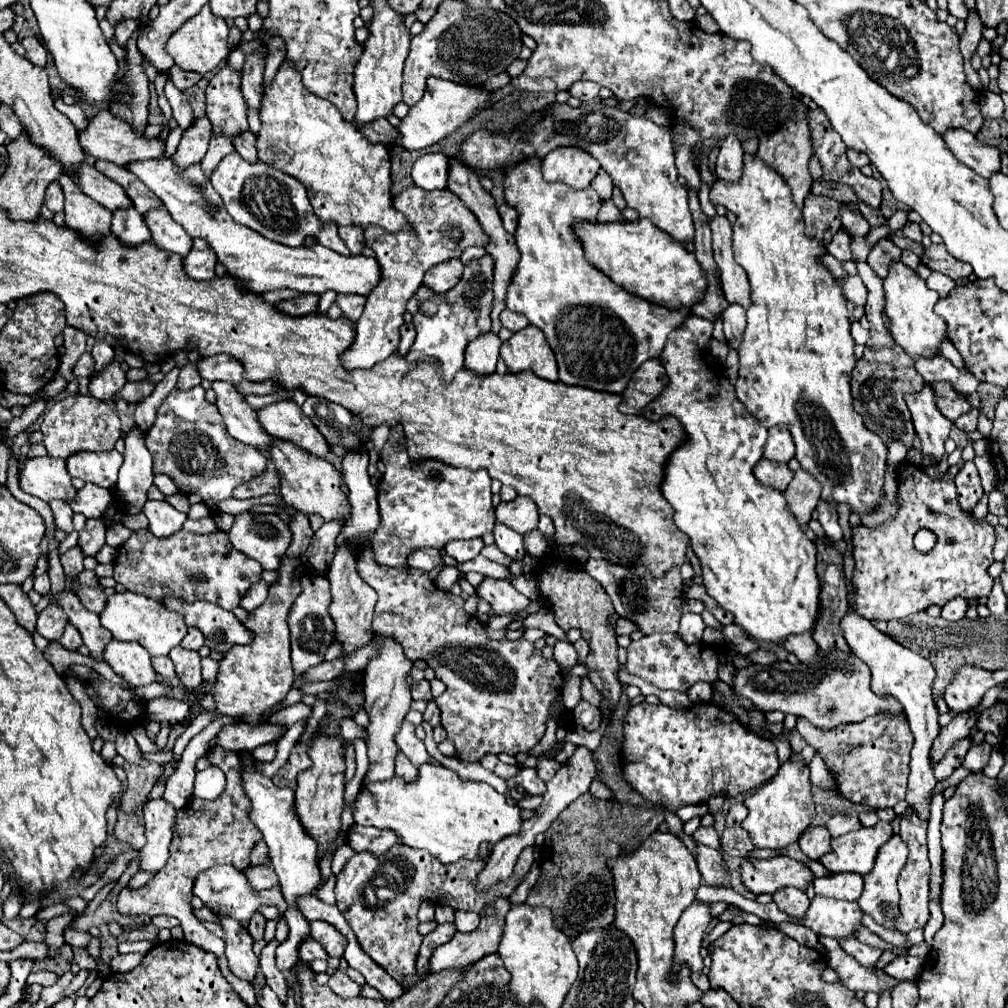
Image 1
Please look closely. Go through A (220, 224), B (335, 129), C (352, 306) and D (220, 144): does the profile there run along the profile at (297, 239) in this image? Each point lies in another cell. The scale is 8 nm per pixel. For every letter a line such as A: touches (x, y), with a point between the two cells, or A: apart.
A: touches (245, 225)
B: touches (304, 187)
C: apart
D: touches (218, 163)

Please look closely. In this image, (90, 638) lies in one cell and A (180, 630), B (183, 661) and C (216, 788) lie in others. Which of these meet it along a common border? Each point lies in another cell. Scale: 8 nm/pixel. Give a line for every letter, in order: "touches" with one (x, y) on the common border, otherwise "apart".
A: touches (105, 627)
B: apart
C: apart

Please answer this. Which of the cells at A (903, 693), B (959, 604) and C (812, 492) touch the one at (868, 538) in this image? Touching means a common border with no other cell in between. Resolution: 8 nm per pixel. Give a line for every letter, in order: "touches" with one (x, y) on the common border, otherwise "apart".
A: touches (861, 615)
B: touches (954, 598)
C: apart

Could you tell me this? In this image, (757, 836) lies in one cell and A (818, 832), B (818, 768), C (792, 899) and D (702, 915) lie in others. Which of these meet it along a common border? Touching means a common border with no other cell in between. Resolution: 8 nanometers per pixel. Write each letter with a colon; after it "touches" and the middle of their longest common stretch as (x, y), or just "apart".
A: touches (802, 833)
B: touches (809, 774)
C: apart
D: apart

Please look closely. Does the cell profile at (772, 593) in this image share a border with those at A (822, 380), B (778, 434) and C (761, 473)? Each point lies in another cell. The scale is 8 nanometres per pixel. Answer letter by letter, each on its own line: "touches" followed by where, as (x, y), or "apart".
A: touches (747, 409)
B: touches (764, 443)
C: touches (762, 483)

